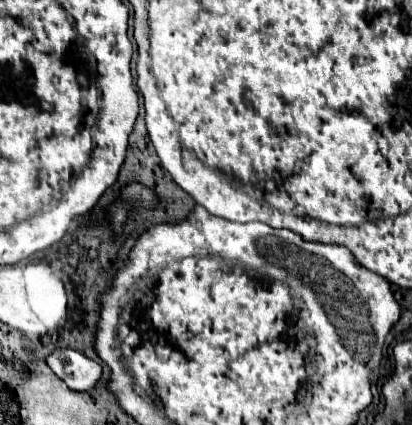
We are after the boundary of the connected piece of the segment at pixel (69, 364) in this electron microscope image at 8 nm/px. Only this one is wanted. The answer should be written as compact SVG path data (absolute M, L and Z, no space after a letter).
M71 348L53 350L45 358L45 362L61 380L65 380L65 384L71 390L81 390L81 392L93 390L97 380L103 374L101 366L95 360L83 356L77 350L71 350Z

